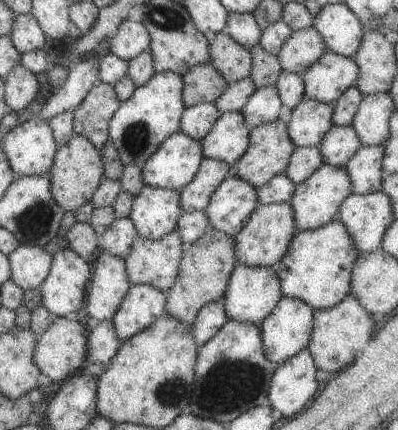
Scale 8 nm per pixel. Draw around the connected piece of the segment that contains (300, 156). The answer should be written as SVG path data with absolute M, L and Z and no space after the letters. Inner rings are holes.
M300 146L293 149L283 173L292 183L298 184L308 179L322 164L322 157L317 146Z

